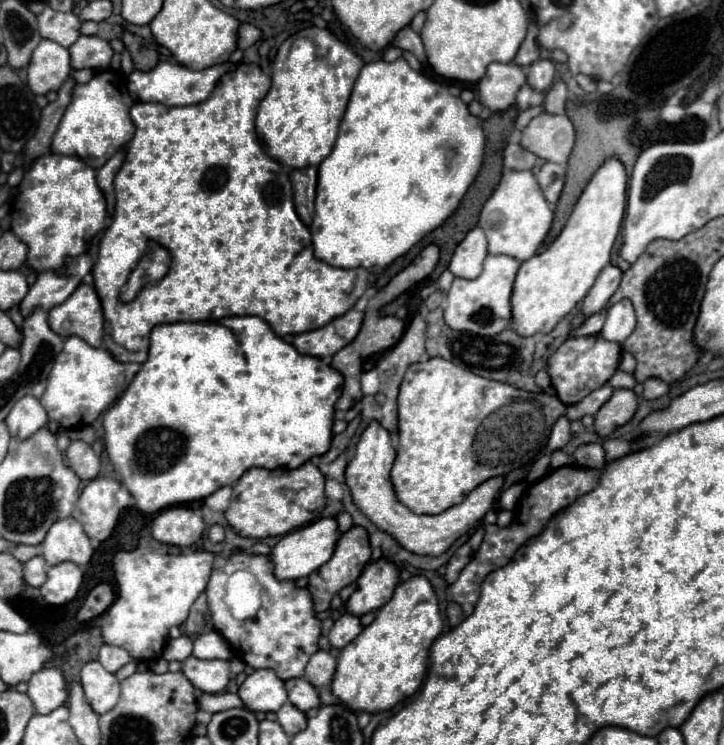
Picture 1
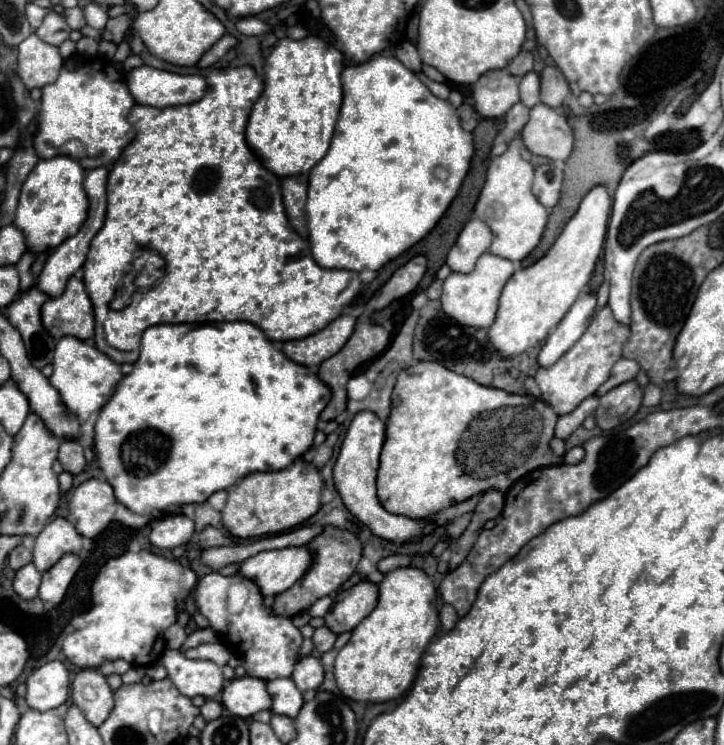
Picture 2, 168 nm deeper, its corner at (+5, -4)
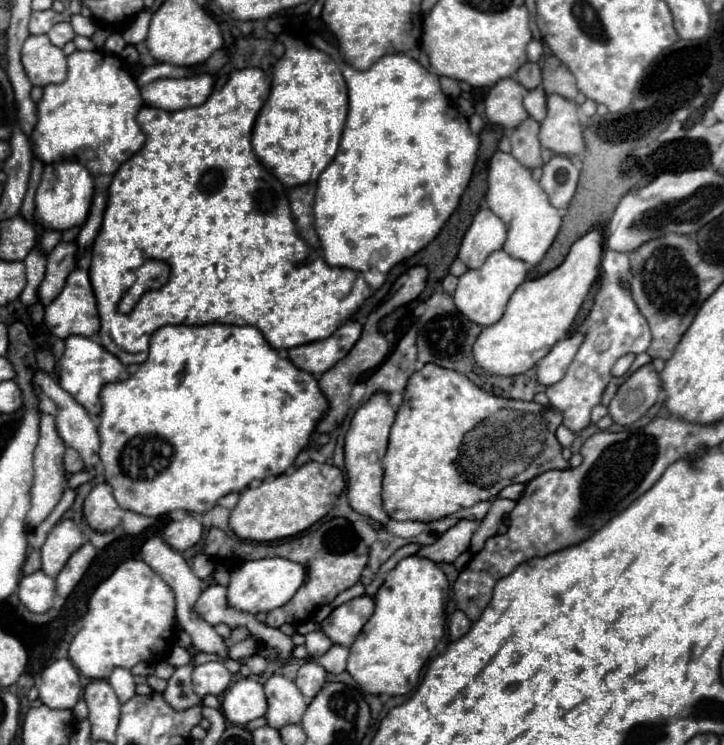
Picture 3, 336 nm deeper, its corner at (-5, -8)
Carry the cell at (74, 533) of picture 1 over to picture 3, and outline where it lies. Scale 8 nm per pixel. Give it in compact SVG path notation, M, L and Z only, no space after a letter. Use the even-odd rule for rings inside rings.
M61 519L49 533L45 545L41 547L43 571L57 577L67 559L85 543L81 529L71 519Z

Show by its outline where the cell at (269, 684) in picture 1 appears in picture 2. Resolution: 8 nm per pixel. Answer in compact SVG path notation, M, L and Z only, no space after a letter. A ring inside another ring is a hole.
M251 675L229 681L223 689L221 703L231 715L237 717L251 717L271 707L269 693L265 691L265 681Z

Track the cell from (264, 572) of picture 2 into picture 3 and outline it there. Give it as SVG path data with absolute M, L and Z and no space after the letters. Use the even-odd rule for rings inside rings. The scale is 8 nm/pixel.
M283 557L245 561L235 571L231 571L231 581L227 585L227 601L231 607L247 613L261 613L261 611L267 613L271 609L285 605L303 585L303 579L305 579L305 567L301 563Z

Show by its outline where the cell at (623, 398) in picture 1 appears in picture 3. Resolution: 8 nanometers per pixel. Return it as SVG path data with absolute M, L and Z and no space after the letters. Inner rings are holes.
M645 365L619 387L617 395L609 403L609 415L617 425L631 425L655 405L659 391L659 373L653 365Z

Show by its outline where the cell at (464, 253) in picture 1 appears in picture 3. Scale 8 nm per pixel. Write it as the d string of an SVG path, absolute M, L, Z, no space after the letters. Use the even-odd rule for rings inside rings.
M481 207L461 241L457 257L467 265L467 269L479 269L493 251L499 251L503 247L503 243L503 221L493 215L487 207Z

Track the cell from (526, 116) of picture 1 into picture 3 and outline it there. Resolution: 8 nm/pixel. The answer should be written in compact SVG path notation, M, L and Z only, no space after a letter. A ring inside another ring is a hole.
M497 151L489 161L487 207L507 225L507 241L503 251L529 265L537 265L543 259L561 227L561 211L551 207L539 181L533 179L531 169L523 167L513 155L503 151Z

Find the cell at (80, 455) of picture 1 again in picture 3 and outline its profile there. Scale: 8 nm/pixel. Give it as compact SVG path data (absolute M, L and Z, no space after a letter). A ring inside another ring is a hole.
M67 447L65 457L63 457L63 463L65 463L67 473L79 473L79 471L83 471L83 461L81 461L81 455L79 455L75 449L71 449L71 447Z

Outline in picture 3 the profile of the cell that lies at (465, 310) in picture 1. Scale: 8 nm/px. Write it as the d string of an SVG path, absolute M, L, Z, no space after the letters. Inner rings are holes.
M495 251L487 257L481 269L467 271L465 275L459 277L459 285L453 293L453 301L457 309L463 315L467 315L467 319L471 319L473 323L479 323L483 327L493 325L503 317L509 297L525 281L525 275L527 275L527 265L523 261L509 257L505 251Z

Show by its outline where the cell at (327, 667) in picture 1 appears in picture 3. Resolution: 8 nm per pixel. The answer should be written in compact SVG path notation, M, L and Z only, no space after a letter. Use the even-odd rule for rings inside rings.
M305 661L295 677L295 685L307 699L313 699L323 689L325 681L327 681L327 671L313 661Z

